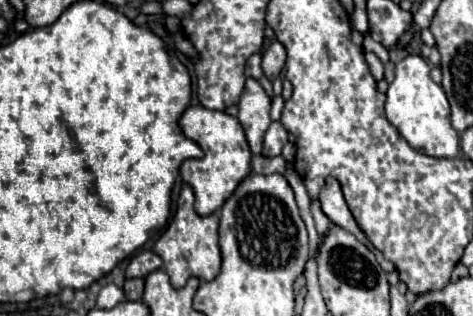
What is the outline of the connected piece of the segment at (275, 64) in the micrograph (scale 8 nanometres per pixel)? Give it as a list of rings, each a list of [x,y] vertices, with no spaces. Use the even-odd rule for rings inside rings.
[[[274,40],[264,52],[262,52],[262,70],[270,80],[276,80],[286,64],[286,48]]]

